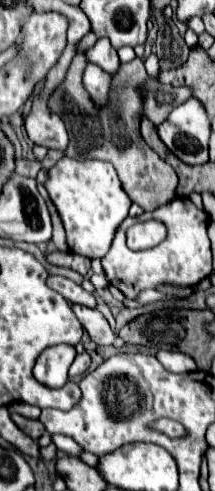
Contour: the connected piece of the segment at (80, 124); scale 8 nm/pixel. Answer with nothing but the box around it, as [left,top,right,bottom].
[47,54,191,212]

